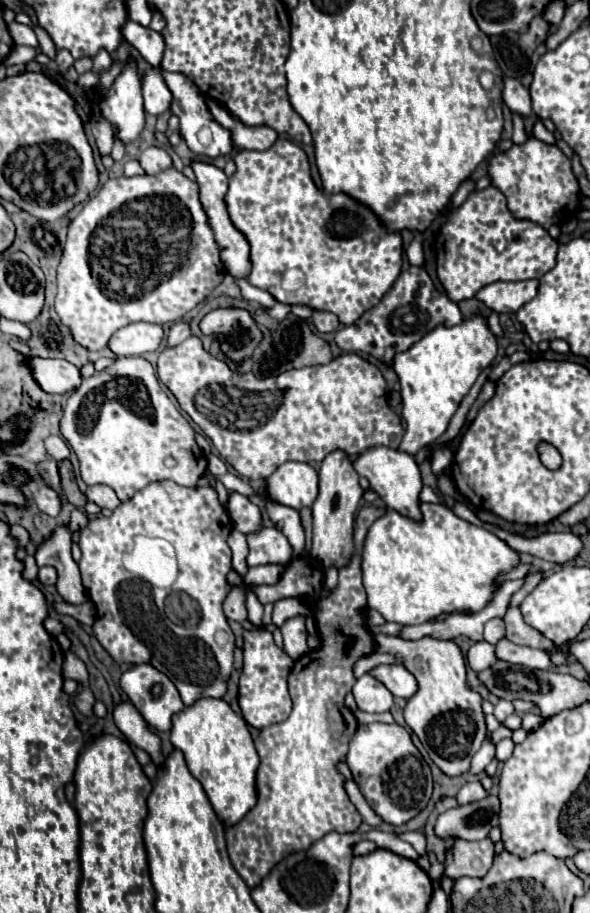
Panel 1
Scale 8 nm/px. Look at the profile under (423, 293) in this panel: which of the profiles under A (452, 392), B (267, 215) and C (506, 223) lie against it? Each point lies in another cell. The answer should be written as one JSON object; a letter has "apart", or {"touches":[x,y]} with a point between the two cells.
{"A":{"touches":[423,336]},"B":{"touches":[376,304]},"C":{"touches":[450,298]}}

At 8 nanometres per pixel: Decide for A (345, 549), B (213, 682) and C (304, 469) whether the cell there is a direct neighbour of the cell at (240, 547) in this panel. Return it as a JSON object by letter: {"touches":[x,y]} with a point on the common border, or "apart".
{"A":"apart","B":{"touches":[230,549]},"C":"apart"}

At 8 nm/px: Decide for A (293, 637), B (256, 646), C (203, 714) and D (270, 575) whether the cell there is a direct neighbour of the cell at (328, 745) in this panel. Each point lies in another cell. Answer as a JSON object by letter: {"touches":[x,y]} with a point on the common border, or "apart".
{"A":{"touches":[301,656]},"B":{"touches":[290,699]},"C":{"touches":[254,787]},"D":{"touches":[270,584]}}

